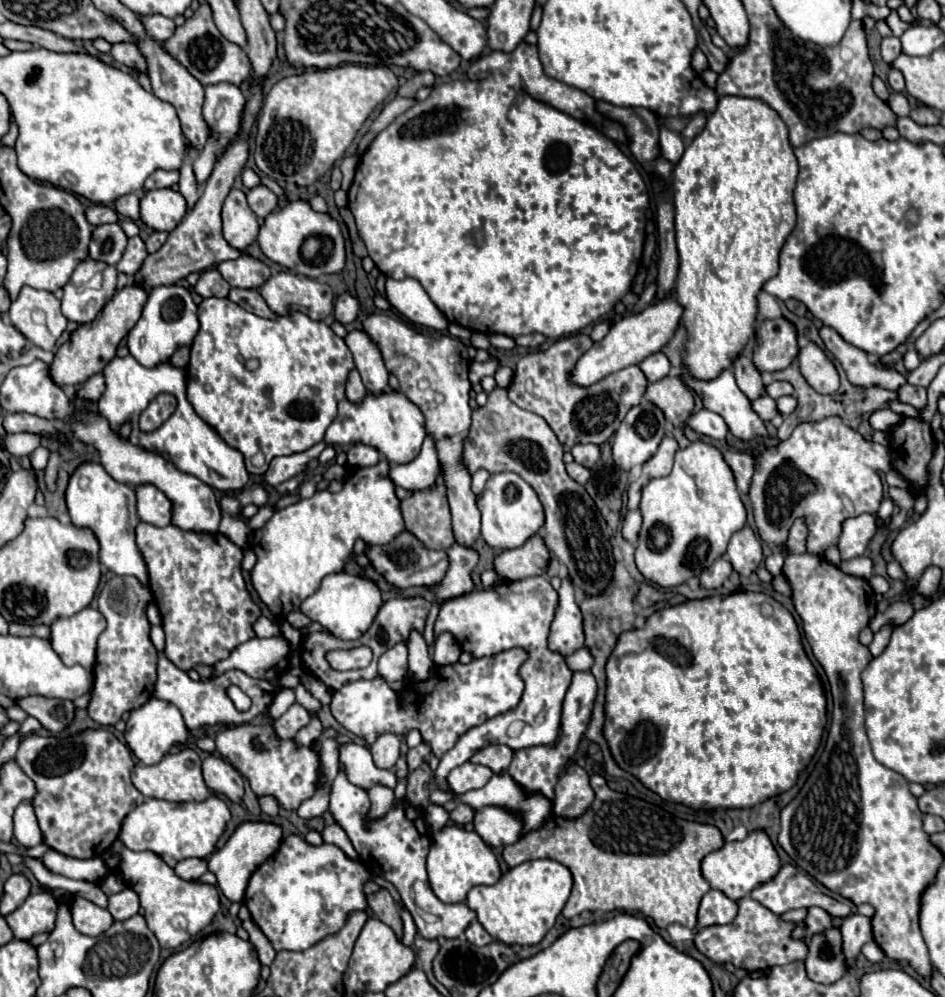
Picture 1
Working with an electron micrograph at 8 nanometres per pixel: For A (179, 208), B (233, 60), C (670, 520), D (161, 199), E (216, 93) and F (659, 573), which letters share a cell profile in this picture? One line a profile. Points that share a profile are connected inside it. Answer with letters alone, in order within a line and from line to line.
A D
B
C F
E

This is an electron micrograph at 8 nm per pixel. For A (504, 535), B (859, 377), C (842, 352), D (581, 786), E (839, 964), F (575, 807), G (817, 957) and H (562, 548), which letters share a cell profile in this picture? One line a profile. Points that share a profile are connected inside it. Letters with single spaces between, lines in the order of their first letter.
A
B C
D F
E G
H

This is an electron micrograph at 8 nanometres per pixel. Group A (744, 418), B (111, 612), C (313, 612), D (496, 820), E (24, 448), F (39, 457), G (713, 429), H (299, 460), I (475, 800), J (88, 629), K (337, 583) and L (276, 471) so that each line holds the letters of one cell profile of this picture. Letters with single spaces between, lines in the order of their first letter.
A
B
C K
D
E
F
G
H L
I
J

